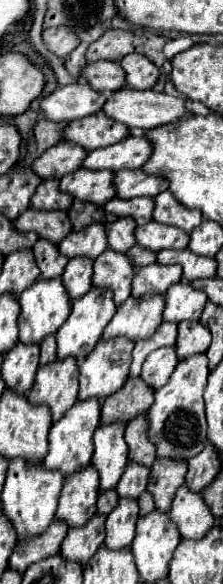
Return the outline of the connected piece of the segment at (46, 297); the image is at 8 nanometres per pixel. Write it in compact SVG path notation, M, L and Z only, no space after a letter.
M60 278L36 280L18 302L18 330L22 344L40 344L46 336L56 334L70 314L70 298Z

